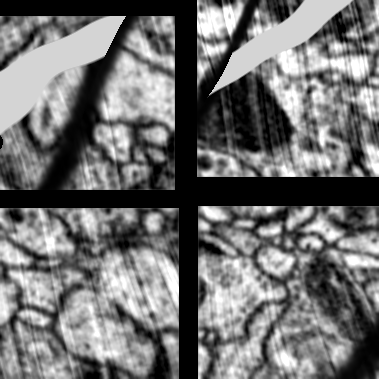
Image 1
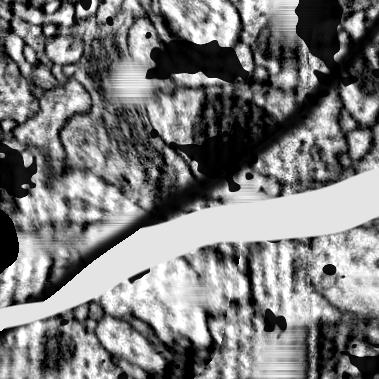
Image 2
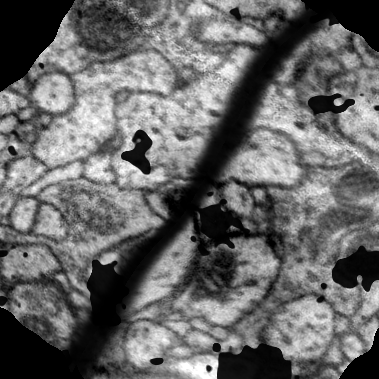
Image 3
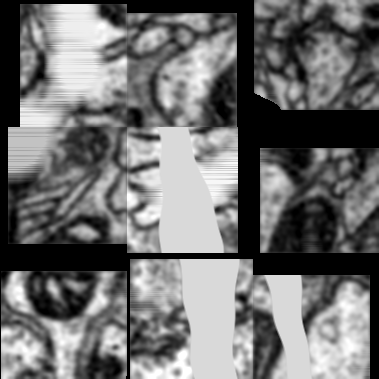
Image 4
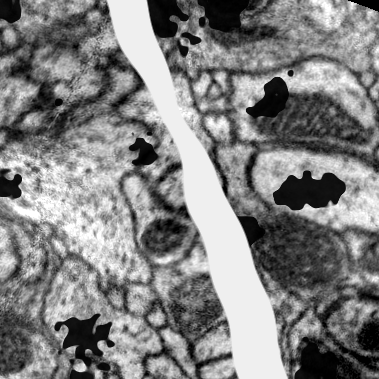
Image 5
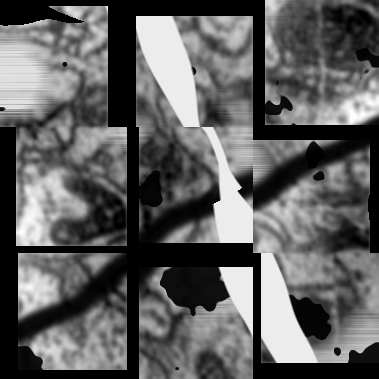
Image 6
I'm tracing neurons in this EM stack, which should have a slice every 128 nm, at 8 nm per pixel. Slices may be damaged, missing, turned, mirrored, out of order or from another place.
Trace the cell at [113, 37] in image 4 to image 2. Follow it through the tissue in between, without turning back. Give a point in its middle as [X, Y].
[117, 337]

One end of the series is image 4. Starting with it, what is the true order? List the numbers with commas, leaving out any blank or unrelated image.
4, 5, 3, 6, 2, 1

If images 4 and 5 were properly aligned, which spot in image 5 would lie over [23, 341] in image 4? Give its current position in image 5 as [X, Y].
[42, 274]

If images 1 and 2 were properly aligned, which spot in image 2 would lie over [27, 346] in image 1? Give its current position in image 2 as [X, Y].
[249, 336]

